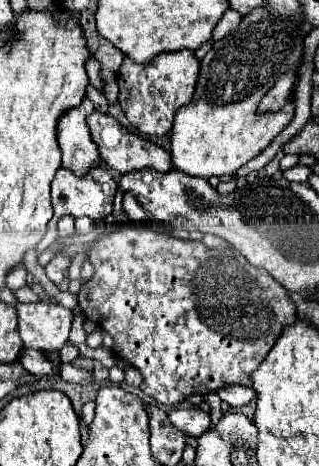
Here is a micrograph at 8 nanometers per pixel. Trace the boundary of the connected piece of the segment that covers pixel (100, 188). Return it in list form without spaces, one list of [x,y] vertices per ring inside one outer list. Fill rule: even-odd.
[[[59,167],[57,175],[51,183],[51,201],[53,201],[53,219],[49,221],[49,235],[47,239],[53,239],[57,235],[57,221],[65,215],[73,215],[73,217],[91,217],[91,219],[103,219],[107,215],[111,215],[113,211],[113,199],[117,193],[117,183],[115,179],[107,173],[107,169],[103,167],[91,167],[85,175],[77,175],[71,169]]]

